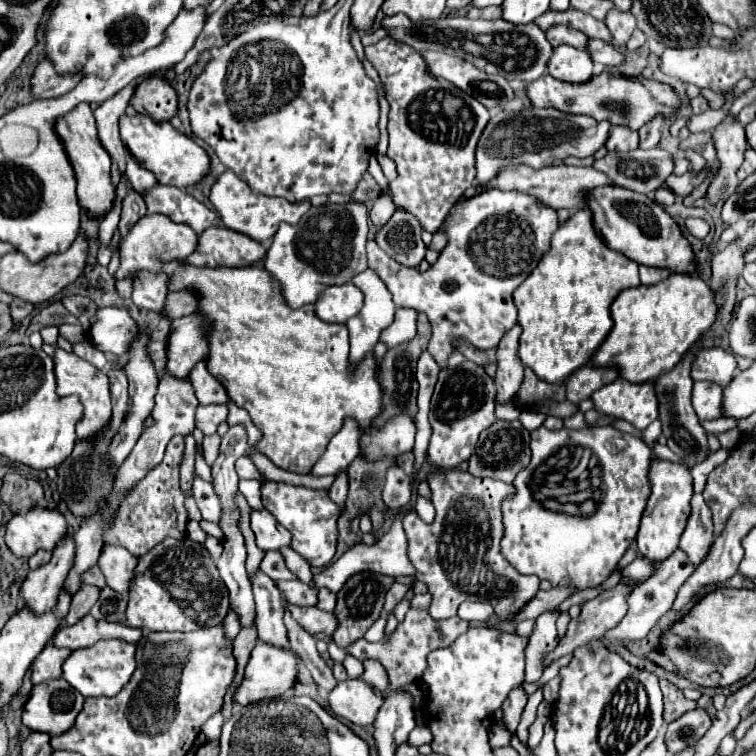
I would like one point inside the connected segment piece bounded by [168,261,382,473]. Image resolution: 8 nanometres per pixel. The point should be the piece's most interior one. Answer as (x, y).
(289, 370)

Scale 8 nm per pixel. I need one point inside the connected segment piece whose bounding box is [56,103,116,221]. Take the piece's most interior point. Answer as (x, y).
(91, 162)

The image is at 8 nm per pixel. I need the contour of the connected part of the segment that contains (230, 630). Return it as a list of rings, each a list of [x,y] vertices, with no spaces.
[[[230,611],[226,615],[226,619],[224,619],[224,631],[226,631],[226,637],[228,639],[232,639],[232,641],[236,639],[236,635],[240,631],[240,623],[238,623],[238,615],[234,611]]]

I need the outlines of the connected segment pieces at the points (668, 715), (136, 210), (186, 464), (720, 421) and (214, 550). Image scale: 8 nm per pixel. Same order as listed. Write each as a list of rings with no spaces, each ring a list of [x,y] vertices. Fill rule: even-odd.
[[[660,679],[660,687],[662,687],[662,693],[664,693],[664,721],[666,723],[678,719],[682,713],[696,707],[696,701],[688,701],[682,695],[682,691],[676,685],[672,685],[670,681]]]
[[[128,193],[122,201],[122,217],[120,217],[120,241],[122,237],[134,227],[134,223],[146,215],[146,205],[144,199],[138,193]]]
[[[192,434],[184,437],[184,455],[180,465],[180,488],[184,496],[193,496],[192,483],[195,472],[195,439]]]
[[[718,417],[718,419],[710,419],[710,421],[700,421],[700,425],[702,425],[708,433],[724,433],[726,429],[736,427],[738,423],[736,423],[736,421],[732,421],[732,419]]]
[[[208,535],[205,541],[205,548],[209,552],[212,560],[216,562],[224,550],[224,544],[223,541]]]

